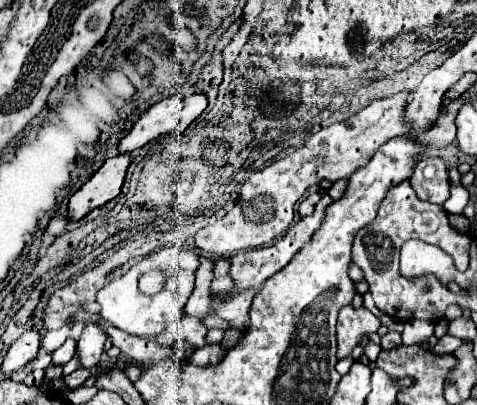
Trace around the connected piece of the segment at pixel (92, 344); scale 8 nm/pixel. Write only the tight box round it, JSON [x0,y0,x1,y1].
[76,323,106,367]

